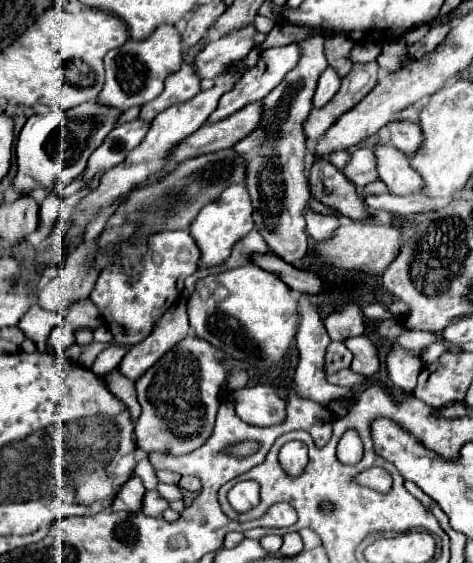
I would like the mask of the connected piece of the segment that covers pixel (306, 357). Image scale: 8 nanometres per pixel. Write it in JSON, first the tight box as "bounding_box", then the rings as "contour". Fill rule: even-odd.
{"bounding_box":[293,296,353,406],"contour":[[[301,296],[299,298],[301,302],[301,324],[299,324],[299,330],[297,330],[297,348],[299,348],[299,366],[295,370],[295,376],[293,376],[293,386],[295,390],[309,398],[309,400],[315,400],[323,406],[327,406],[329,402],[337,400],[337,398],[349,398],[353,400],[353,390],[351,388],[339,388],[339,386],[333,386],[326,380],[325,366],[325,354],[327,352],[327,346],[331,344],[329,340],[329,334],[325,330],[325,326],[321,324],[321,318],[315,310],[315,306],[307,300],[307,296]]]}

